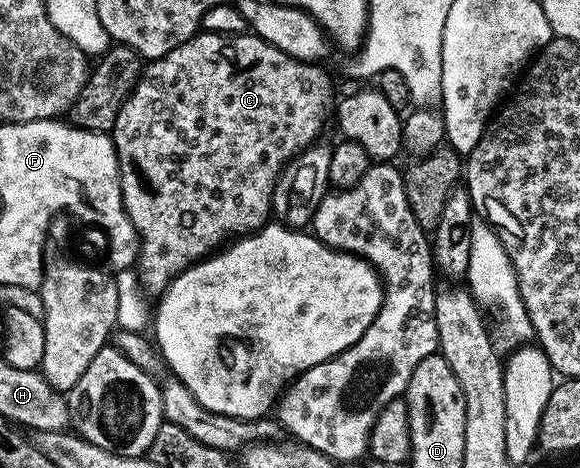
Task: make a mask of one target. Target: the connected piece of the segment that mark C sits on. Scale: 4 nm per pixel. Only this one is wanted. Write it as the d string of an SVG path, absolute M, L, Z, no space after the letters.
M250 32L243 34L194 34L185 44L175 46L164 58L150 59L144 65L139 82L133 92L125 100L121 112L117 112L115 126L110 136L115 142L115 150L119 153L119 179L121 180L121 196L125 204L125 212L139 234L139 261L137 273L144 291L151 296L162 295L163 291L183 270L188 270L195 262L216 253L224 244L268 225L271 213L271 197L273 188L279 179L283 167L307 149L316 141L315 138L327 126L327 118L333 114L333 98L331 102L331 78L322 69L322 65L314 62L302 62L285 52L281 48L273 48L263 38Z

